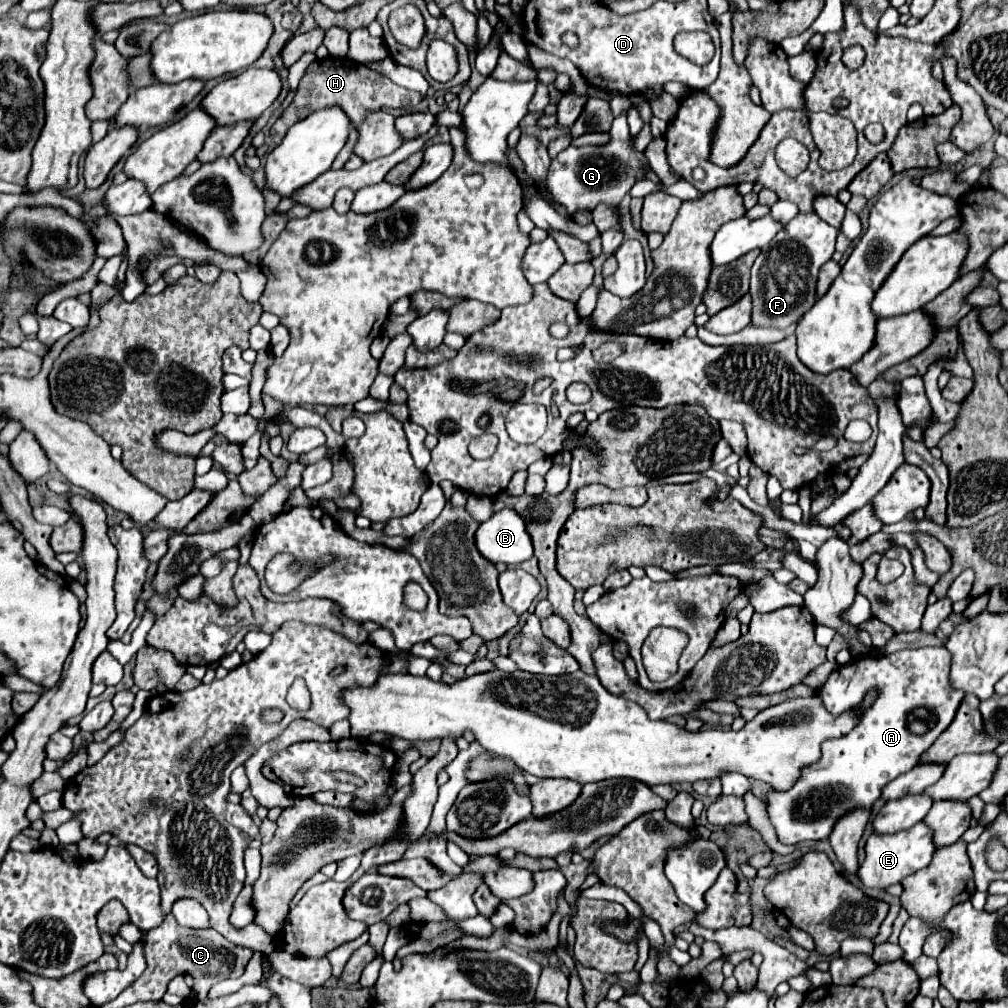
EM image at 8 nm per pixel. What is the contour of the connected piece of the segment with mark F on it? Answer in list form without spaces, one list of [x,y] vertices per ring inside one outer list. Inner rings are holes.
[[[810,211],[798,213],[766,247],[762,247],[754,261],[750,281],[750,295],[754,297],[752,323],[756,327],[788,327],[814,305],[818,269],[830,261],[836,235],[836,227]]]

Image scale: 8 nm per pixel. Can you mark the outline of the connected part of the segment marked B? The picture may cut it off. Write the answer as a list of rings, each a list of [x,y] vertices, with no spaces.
[[[502,509],[484,521],[476,531],[476,545],[486,559],[506,565],[524,563],[534,553],[526,523],[512,509]]]

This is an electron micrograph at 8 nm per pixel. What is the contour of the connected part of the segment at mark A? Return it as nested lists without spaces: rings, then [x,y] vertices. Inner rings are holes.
[[[944,647],[904,649],[886,657],[858,657],[852,665],[838,667],[818,689],[826,709],[840,715],[856,707],[868,689],[878,689],[878,699],[862,715],[860,725],[846,737],[828,739],[822,745],[822,759],[802,773],[802,779],[786,793],[770,791],[768,815],[784,845],[796,845],[830,835],[838,815],[850,807],[872,807],[882,787],[918,765],[920,755],[952,723],[964,699],[964,691],[950,685],[952,655]],[[922,709],[922,711],[920,711]],[[922,713],[934,721],[932,729],[912,727]]]

